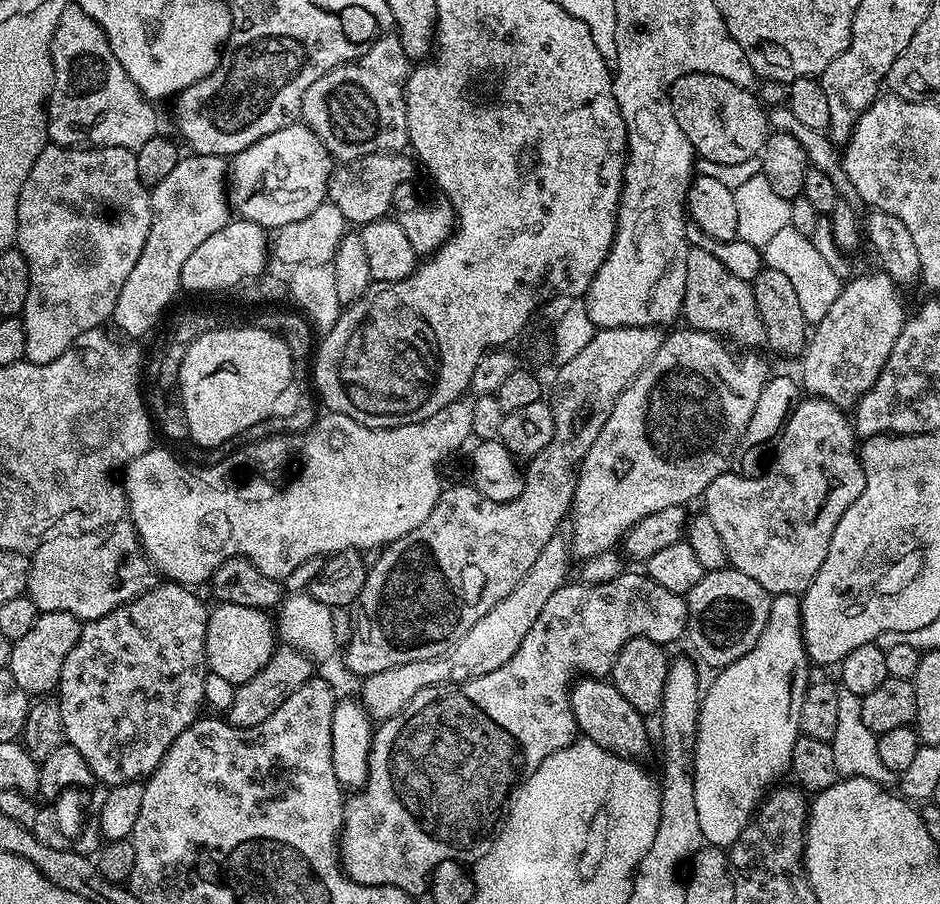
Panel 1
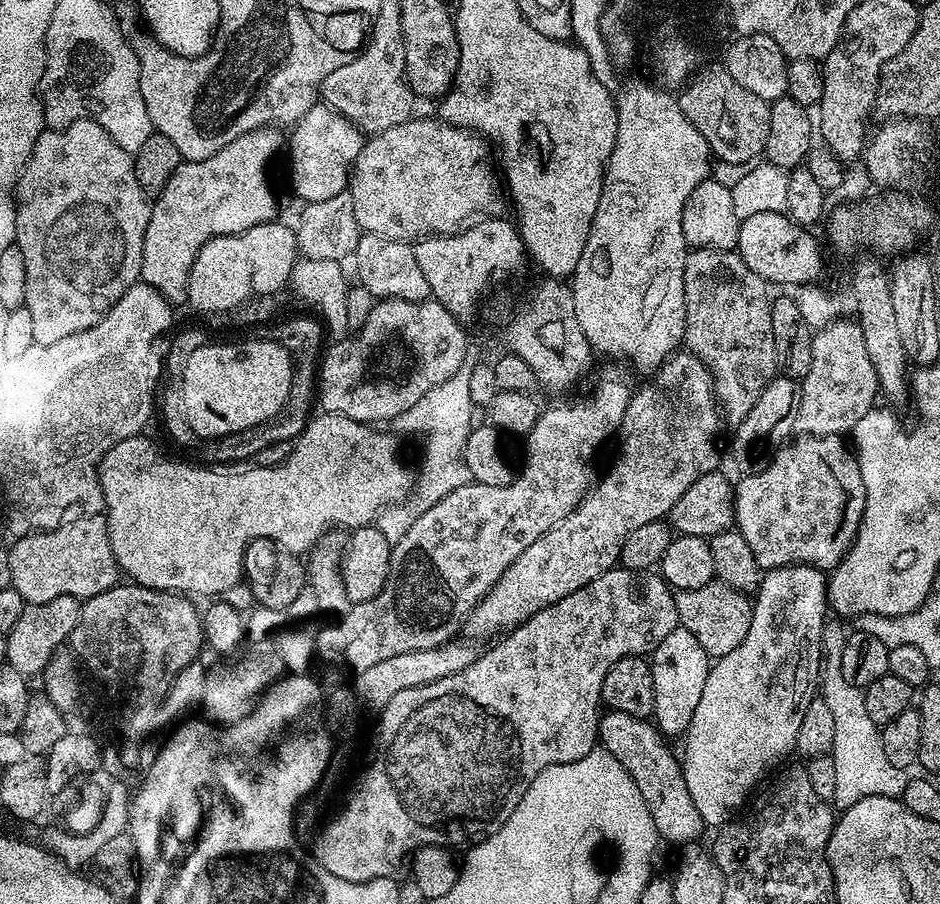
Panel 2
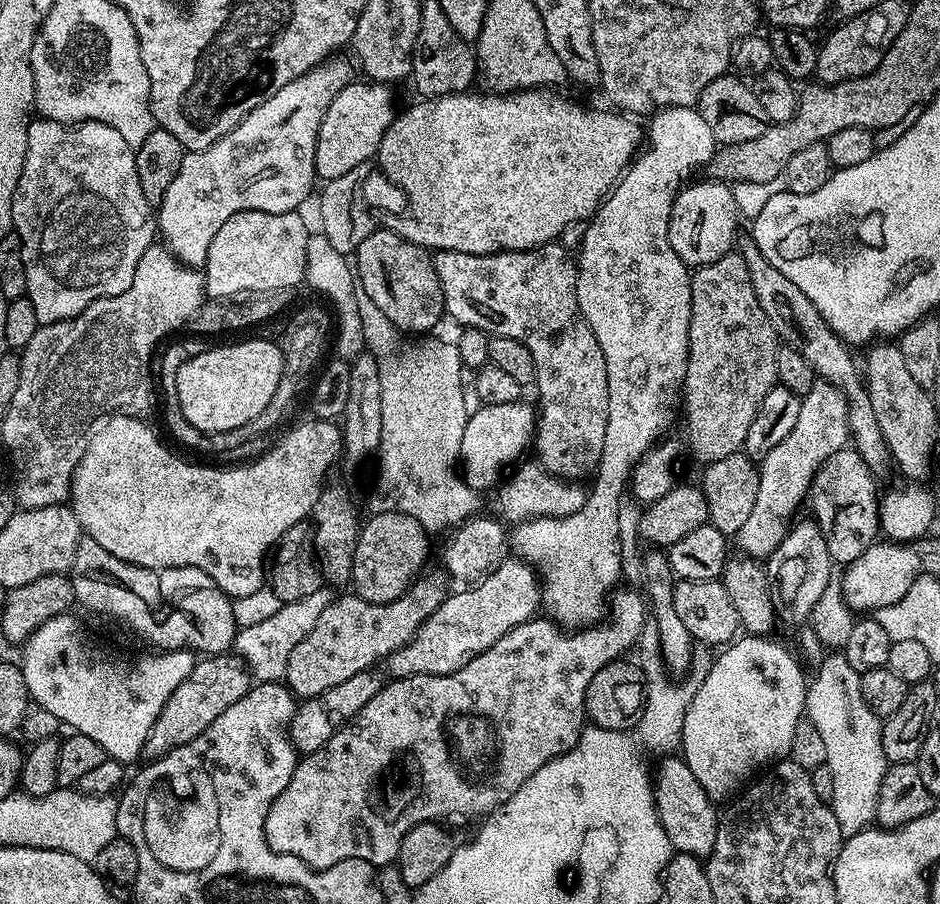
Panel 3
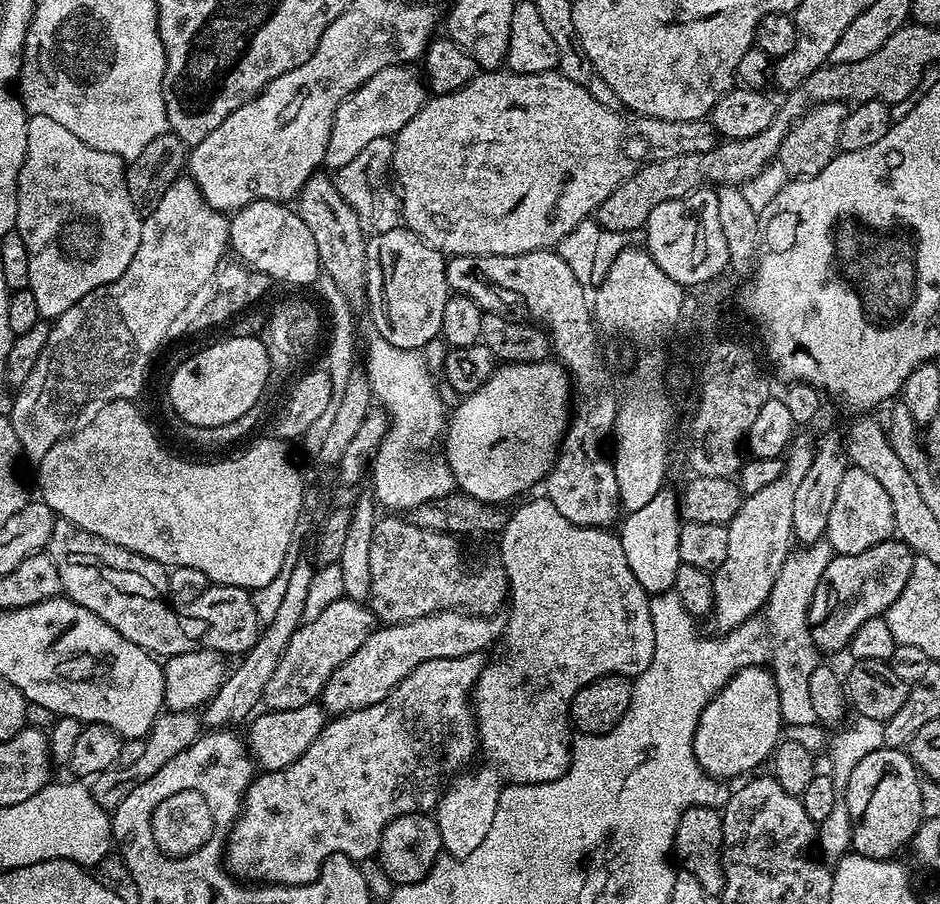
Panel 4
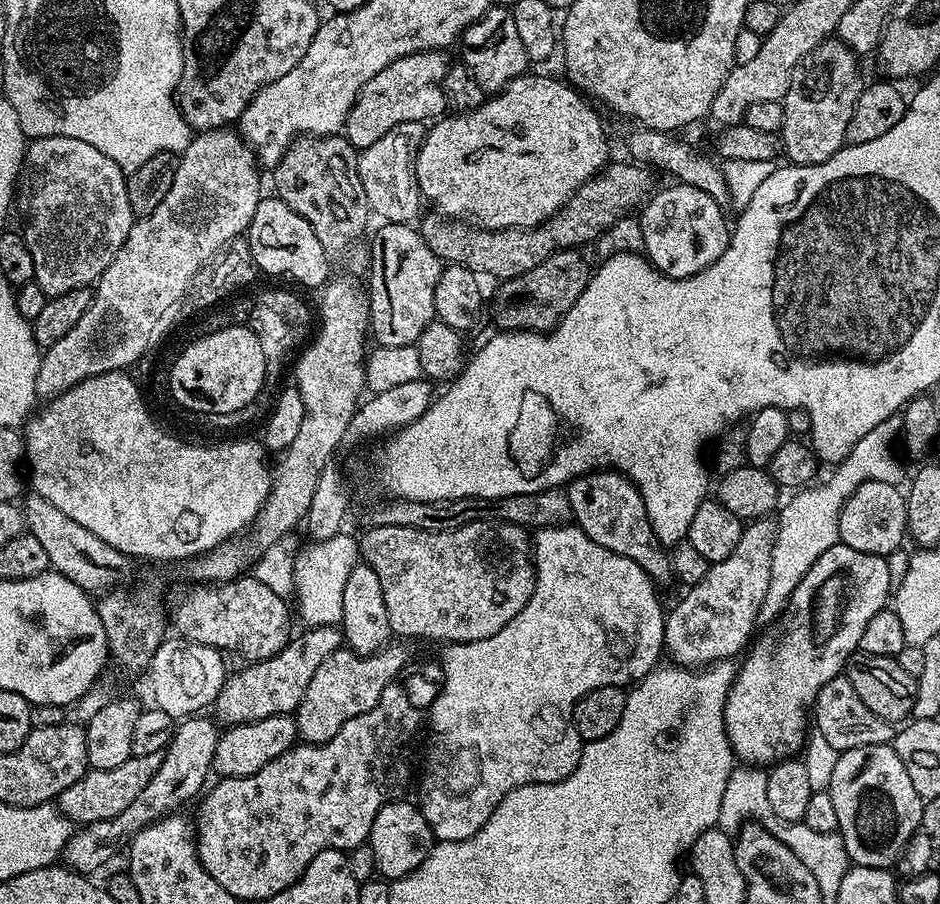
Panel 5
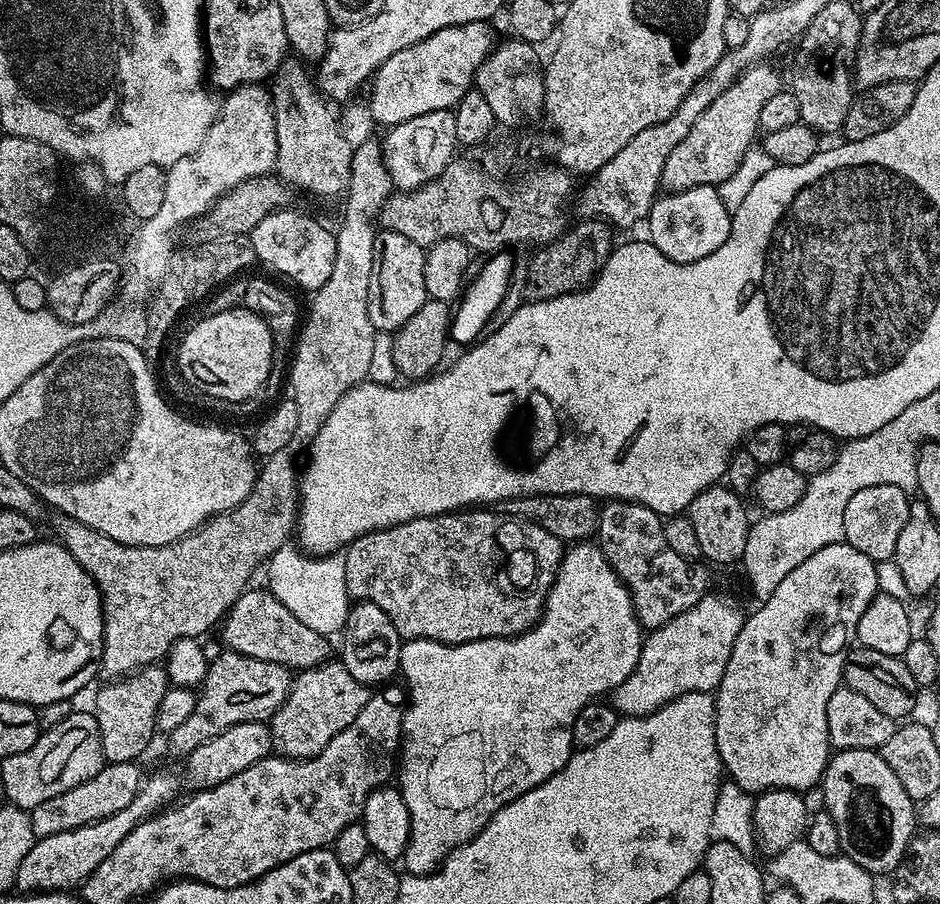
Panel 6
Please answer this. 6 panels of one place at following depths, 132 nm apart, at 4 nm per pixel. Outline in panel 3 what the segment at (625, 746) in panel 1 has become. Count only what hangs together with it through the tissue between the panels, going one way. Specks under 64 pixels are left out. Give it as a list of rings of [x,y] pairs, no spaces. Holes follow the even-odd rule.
[[[668,754],[661,760],[664,761],[660,769],[654,772],[654,791],[658,818],[666,830],[666,838],[670,838],[676,852],[707,858],[712,855],[716,828],[720,824],[717,805],[706,794],[706,790],[702,790],[702,782],[694,778],[684,759],[676,754]]]

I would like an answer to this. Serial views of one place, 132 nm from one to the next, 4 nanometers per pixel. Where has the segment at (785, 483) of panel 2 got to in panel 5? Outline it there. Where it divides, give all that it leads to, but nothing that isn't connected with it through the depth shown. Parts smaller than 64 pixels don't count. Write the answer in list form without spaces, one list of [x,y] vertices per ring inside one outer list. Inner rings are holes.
[[[862,482],[862,486],[858,486],[858,490],[854,490],[854,494],[850,494],[850,498],[846,498],[846,502],[842,506],[842,514],[838,518],[838,530],[841,544],[850,546],[854,550],[862,550],[866,554],[891,557],[891,552],[898,551],[900,543],[906,540],[908,515],[906,514],[905,493],[895,484]]]

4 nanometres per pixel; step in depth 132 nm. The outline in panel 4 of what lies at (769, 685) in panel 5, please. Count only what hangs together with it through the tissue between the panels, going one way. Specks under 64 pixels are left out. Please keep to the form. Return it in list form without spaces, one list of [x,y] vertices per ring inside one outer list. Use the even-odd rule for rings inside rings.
[[[899,538],[870,546],[870,550],[862,550],[862,554],[833,555],[818,593],[819,599],[824,599],[825,616],[814,624],[817,645],[825,653],[835,648],[847,649],[854,638],[854,630],[858,630],[862,622],[870,622],[870,618],[883,616],[894,598],[902,594],[902,586],[906,586],[910,578],[913,559],[914,554]]]

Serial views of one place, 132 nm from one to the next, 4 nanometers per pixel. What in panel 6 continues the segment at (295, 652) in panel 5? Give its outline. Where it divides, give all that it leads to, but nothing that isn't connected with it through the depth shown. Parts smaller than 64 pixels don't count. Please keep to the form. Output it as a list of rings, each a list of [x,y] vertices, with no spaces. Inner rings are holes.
[[[224,650],[217,660],[209,663],[208,672],[198,688],[194,714],[190,714],[190,718],[186,718],[186,722],[182,722],[182,726],[167,737],[169,754],[187,758],[193,750],[202,746],[202,742],[218,738],[218,734],[230,730],[230,726],[238,726],[242,722],[271,721],[278,706],[286,702],[293,679],[293,673],[286,666]]]

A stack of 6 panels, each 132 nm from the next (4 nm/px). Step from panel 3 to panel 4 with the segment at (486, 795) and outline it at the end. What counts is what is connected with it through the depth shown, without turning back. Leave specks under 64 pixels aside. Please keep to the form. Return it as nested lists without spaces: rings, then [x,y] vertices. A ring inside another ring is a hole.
[[[484,652],[466,654],[462,658],[438,658],[437,660],[427,660],[422,662],[401,684],[382,702],[374,702],[374,706],[359,708],[353,712],[345,712],[342,716],[332,716],[324,725],[324,729],[310,742],[310,747],[306,749],[306,754],[290,766],[282,770],[273,772],[261,771],[248,787],[248,792],[244,796],[244,802],[240,806],[240,817],[236,819],[231,832],[228,833],[228,843],[226,845],[226,867],[237,880],[241,882],[259,882],[266,884],[309,884],[318,878],[322,866],[334,854],[348,856],[357,862],[361,860],[373,859],[380,851],[382,834],[394,818],[422,812],[431,813],[436,804],[440,801],[441,795],[446,785],[457,774],[465,771],[473,763],[472,755],[475,757],[478,752],[478,737],[476,734],[476,718],[470,697],[476,687],[476,680],[482,674],[486,656]]]

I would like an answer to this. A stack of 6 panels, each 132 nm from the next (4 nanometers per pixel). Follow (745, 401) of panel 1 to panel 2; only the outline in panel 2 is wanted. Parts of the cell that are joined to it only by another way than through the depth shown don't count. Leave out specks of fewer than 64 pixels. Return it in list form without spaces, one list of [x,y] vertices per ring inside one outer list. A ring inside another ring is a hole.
[[[677,350],[645,380],[648,381],[640,389],[637,387],[633,391],[626,406],[618,433],[620,449],[616,452],[616,461],[601,480],[599,477],[593,483],[573,512],[566,514],[562,522],[550,526],[542,538],[537,538],[533,544],[526,546],[526,550],[522,550],[522,554],[518,554],[518,558],[514,558],[506,574],[498,578],[482,602],[473,608],[463,627],[473,641],[481,642],[487,636],[496,638],[511,632],[538,614],[538,610],[566,598],[566,594],[574,594],[574,590],[582,590],[582,586],[594,582],[594,578],[617,567],[626,534],[638,530],[638,526],[646,526],[646,522],[664,520],[671,513],[674,502],[678,502],[678,498],[682,498],[682,494],[686,494],[686,490],[690,490],[690,486],[694,486],[694,482],[713,467],[712,455],[716,452],[715,440],[722,425],[722,413],[708,367],[693,352]]]

